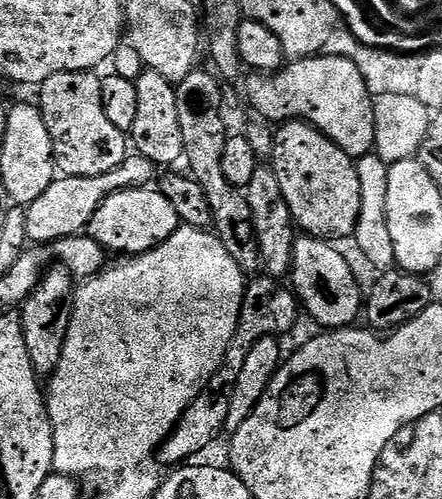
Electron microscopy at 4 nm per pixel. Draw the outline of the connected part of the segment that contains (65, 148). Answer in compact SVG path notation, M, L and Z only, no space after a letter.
M62 71L52 73L38 87L38 106L54 143L56 167L66 177L106 175L130 156L129 138L110 123L102 107L102 80L96 76L92 71Z

